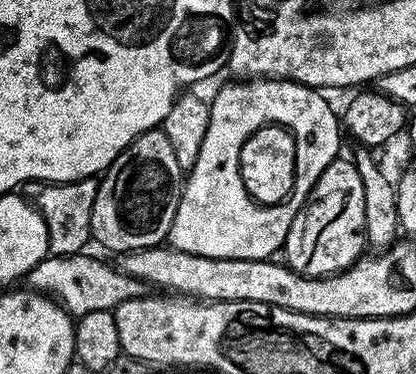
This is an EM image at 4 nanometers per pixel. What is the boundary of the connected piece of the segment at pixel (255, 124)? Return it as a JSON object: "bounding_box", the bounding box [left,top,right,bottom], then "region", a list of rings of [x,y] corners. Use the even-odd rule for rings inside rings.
{"bounding_box":[169,80,341,260],"region":[[[239,80],[227,84],[215,97],[210,97],[211,113],[209,114],[209,130],[205,130],[205,142],[201,142],[201,150],[197,154],[197,162],[186,173],[183,193],[177,206],[177,214],[173,218],[173,226],[169,237],[170,247],[181,250],[185,254],[197,254],[205,258],[241,258],[242,260],[265,260],[274,257],[287,241],[289,226],[296,214],[303,209],[303,203],[313,190],[317,178],[340,155],[339,132],[341,136],[341,120],[331,109],[322,91],[298,84],[292,80]],[[267,124],[283,125],[295,136],[296,166],[295,181],[287,198],[275,205],[258,204],[252,200],[242,184],[239,173],[239,159],[242,146],[257,130]]]}

